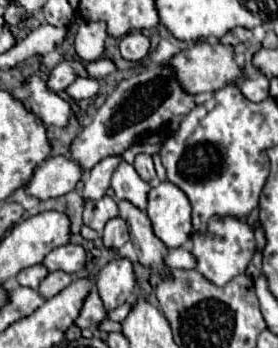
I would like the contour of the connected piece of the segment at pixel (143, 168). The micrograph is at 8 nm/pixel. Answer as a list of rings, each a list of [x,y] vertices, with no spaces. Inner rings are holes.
[[[140,153],[140,155],[136,155],[136,159],[134,159],[134,169],[136,169],[136,173],[146,181],[146,183],[150,183],[152,187],[156,187],[160,181],[156,179],[156,171],[154,171],[154,163],[152,163],[152,157],[150,155],[146,155],[146,153]]]

